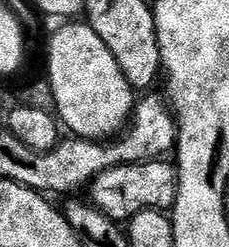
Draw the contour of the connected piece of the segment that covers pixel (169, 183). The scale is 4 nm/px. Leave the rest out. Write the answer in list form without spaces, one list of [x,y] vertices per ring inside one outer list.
[[[152,160],[125,163],[101,172],[90,183],[90,201],[105,216],[119,224],[126,223],[137,212],[142,210],[170,211],[175,204],[179,175],[176,167],[167,160]]]

